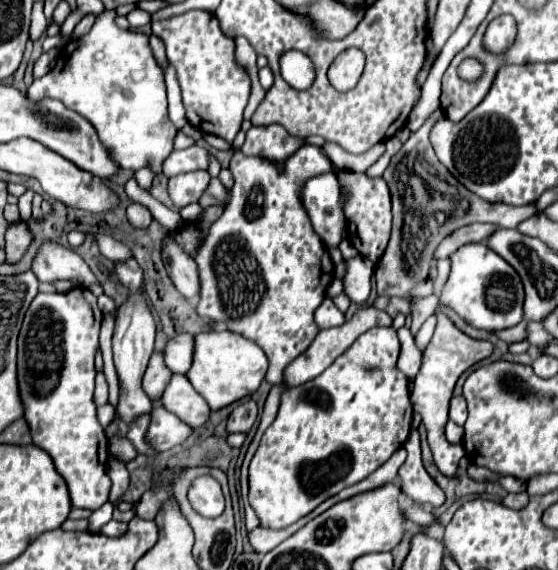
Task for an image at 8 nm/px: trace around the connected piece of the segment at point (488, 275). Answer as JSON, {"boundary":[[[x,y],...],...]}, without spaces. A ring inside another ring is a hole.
{"boundary":[[[468,244],[458,248],[452,256],[450,278],[444,284],[440,300],[456,310],[470,326],[480,330],[498,332],[504,328],[516,326],[524,316],[524,284],[520,274],[504,262],[494,250],[486,244]]]}

